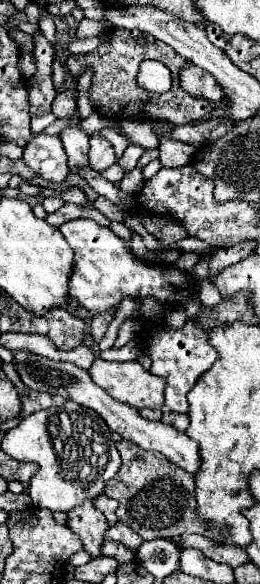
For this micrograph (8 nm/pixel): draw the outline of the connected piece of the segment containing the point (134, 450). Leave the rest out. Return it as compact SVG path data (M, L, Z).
M120 440L116 446L122 456L122 468L112 480L106 482L104 494L120 502L116 510L120 522L140 534L142 540L176 538L190 532L224 544L224 536L218 530L208 528L208 522L196 516L196 484L192 474L180 470L178 466L172 466L172 462L168 462L160 454L140 450L140 446L128 440Z

